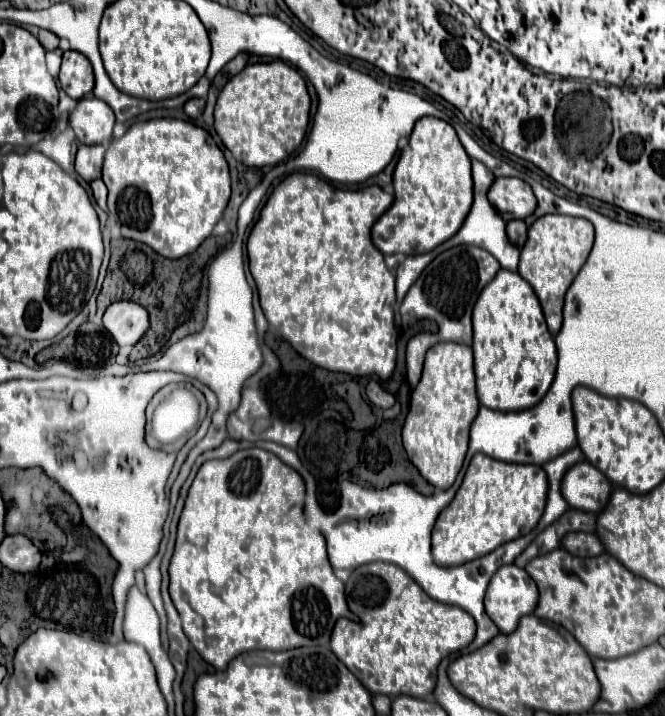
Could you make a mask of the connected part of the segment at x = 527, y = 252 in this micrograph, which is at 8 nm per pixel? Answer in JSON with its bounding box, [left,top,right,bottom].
[518,215,594,335]

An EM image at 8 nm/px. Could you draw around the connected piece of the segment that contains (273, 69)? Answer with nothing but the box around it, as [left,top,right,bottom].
[214,61,310,167]

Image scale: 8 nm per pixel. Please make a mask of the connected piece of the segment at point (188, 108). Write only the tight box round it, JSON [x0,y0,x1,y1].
[184,99,206,119]

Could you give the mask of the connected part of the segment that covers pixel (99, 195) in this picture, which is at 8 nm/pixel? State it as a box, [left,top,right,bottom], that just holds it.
[90,179,106,211]

